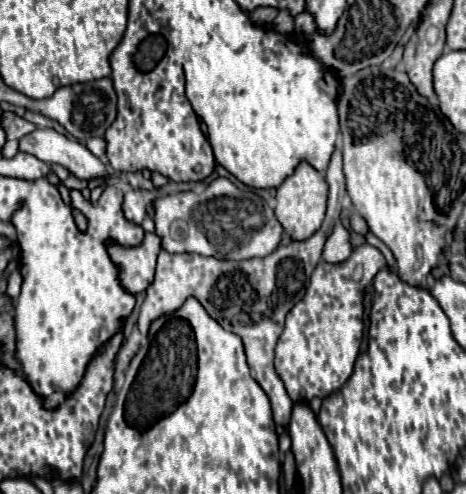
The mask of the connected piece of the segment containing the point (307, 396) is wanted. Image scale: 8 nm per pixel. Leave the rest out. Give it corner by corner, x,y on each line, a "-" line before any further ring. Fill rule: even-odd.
361,245
353,251
349,261
341,265
331,265
321,261
311,275
311,285
305,297
287,313
285,329
275,347
275,369
285,383
285,389
293,401
311,401
313,397
327,397
343,387
351,377
353,365
363,339
363,289
371,285
377,271
385,267
385,257
373,245

